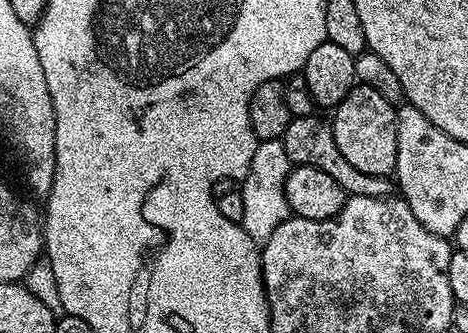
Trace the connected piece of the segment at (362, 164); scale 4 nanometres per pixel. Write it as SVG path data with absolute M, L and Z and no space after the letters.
M354 84L353 90L332 110L331 124L335 147L343 151L347 163L359 167L359 171L367 171L367 175L380 177L389 177L396 170L397 109L394 102L383 99L375 87Z

